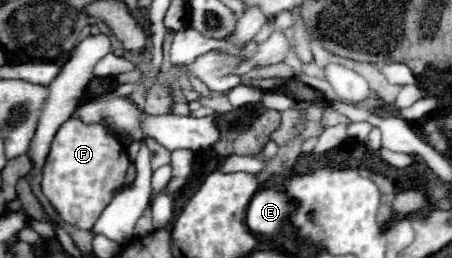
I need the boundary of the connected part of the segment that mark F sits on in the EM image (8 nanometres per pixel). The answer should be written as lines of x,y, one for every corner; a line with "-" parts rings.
68,119
50,143
50,153
42,167
42,193
58,211
60,219
72,227
90,229
124,185
126,151
118,139
106,133
108,129
104,123
86,125
80,119

